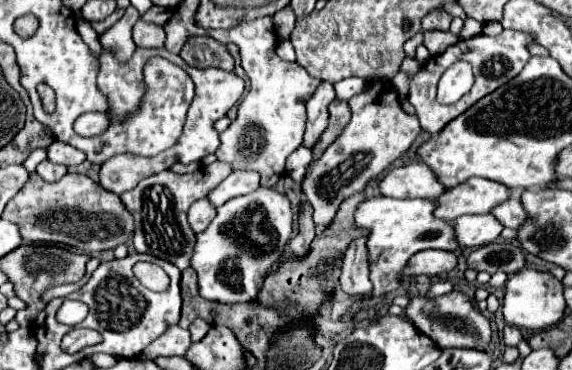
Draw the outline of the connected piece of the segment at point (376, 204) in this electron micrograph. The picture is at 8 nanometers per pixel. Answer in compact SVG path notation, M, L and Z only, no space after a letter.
M371 198L363 200L357 206L355 228L369 230L367 252L369 252L369 270L375 296L385 296L403 286L401 272L413 254L429 248L439 248L439 250L457 248L457 240L453 240L453 226L445 220L437 220L433 216L433 208L435 208L433 200L423 200L423 198L413 198L413 200Z

